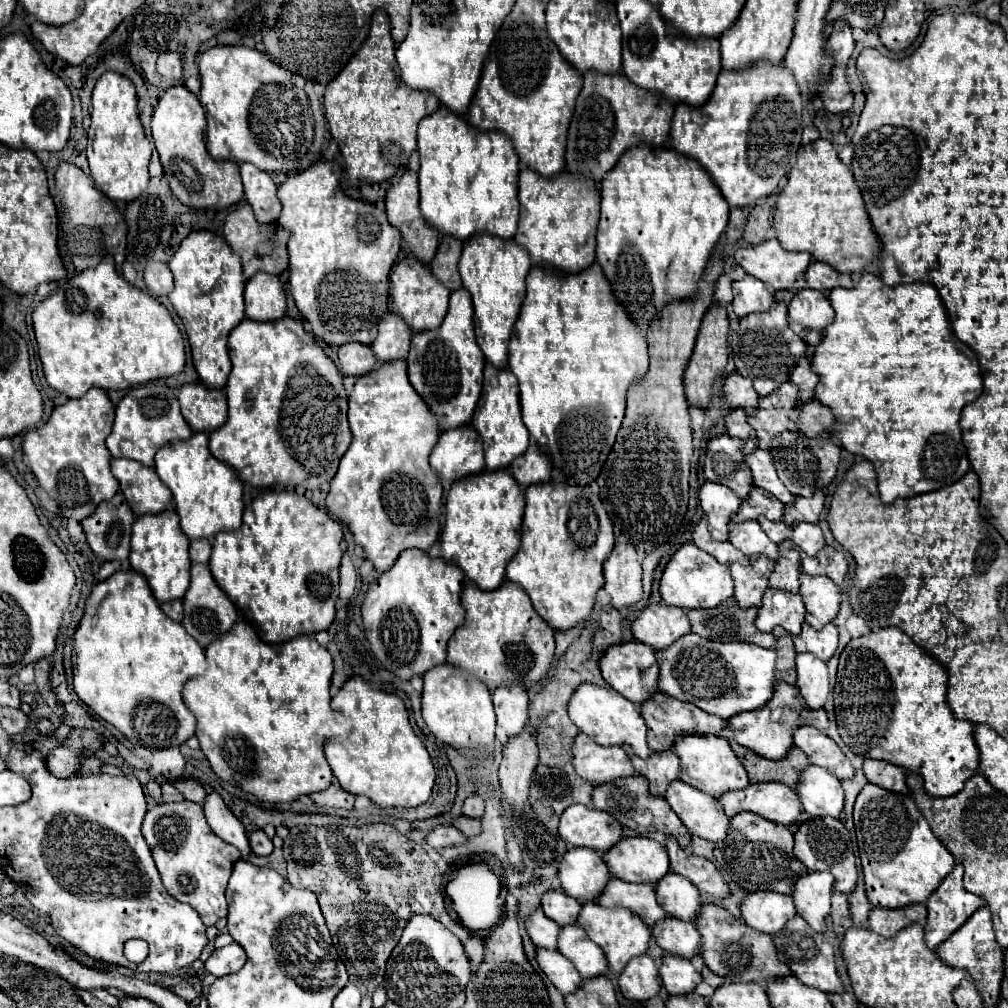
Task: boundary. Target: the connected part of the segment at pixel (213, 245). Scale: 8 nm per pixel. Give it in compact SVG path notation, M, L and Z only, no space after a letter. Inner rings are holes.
M193 232L169 260L169 270L175 276L175 288L169 300L181 318L193 354L195 370L207 388L223 390L231 372L227 350L229 332L245 318L241 258L231 252L227 242L213 232Z

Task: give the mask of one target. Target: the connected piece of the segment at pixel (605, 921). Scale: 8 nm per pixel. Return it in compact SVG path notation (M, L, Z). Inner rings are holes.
M587 902L587 904L583 904L583 910L579 914L577 924L587 932L587 936L595 944L599 944L603 948L603 952L607 956L607 962L609 962L609 968L613 972L617 972L617 974L625 968L625 964L631 958L645 954L647 948L649 948L649 938L651 938L649 928L631 910L625 910L625 908L603 908L597 902L593 902L593 904Z

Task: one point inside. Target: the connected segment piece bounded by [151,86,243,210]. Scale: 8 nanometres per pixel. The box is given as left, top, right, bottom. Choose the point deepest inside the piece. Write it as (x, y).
(178, 128)

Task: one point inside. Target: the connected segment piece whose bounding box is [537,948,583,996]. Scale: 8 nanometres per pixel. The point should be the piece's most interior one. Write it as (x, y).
(559, 970)

